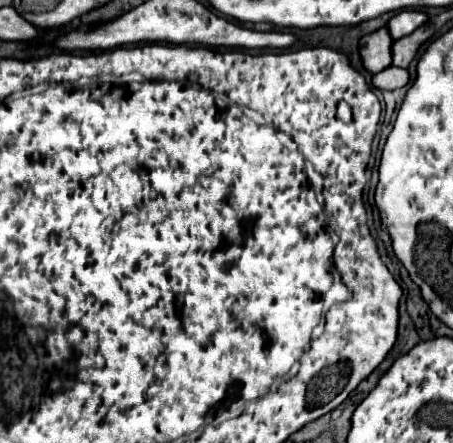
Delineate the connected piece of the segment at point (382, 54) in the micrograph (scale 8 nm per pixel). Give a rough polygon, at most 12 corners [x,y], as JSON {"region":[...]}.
{"region":[[386,28],[360,38],[362,66],[382,72],[390,66]]}

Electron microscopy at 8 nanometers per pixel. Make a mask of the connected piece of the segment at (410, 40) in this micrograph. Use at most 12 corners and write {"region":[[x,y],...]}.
{"region":[[432,24],[392,42],[392,66],[408,68],[418,48],[432,38]]}

